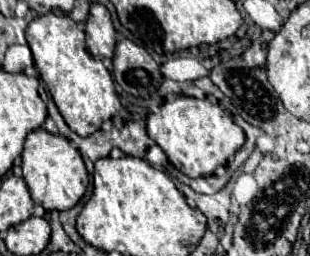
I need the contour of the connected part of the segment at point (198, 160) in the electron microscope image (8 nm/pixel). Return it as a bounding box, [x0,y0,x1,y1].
[148,97,246,177]

